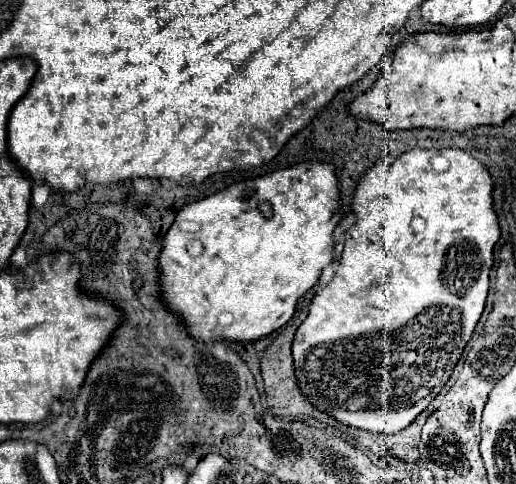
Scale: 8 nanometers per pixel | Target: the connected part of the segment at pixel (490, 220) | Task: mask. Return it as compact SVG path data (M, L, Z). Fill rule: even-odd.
M411 149L403 155L399 155L389 169L383 169L383 161L375 163L371 169L367 169L359 183L357 189L353 193L353 201L351 201L351 211L355 215L355 223L345 231L345 239L343 239L343 253L339 259L339 267L331 279L331 283L313 297L311 305L309 305L309 315L307 319L299 325L295 339L293 339L293 363L295 363L295 377L297 377L297 385L301 389L301 393L323 413L327 413L329 417L333 417L335 421L339 421L341 425L347 427L357 427L369 433L399 433L401 429L405 429L409 423L413 423L417 419L417 415L439 395L441 387L447 383L447 379L451 377L451 371L455 367L455 363L461 357L461 351L465 349L467 341L471 339L471 333L483 313L485 307L485 299L487 299L487 291L489 291L489 269L493 265L493 247L499 239L499 225L497 225L497 215L493 211L493 201L491 201L491 191L493 191L493 181L489 171L477 161L473 159L469 153L461 151L461 149ZM437 153L443 155L445 159L449 159L449 169L443 173L437 173L431 169L429 165L429 157ZM413 219L423 219L423 227L421 231L415 231L411 227ZM369 381L391 381L391 393L383 395L383 393L371 393L369 389Z

